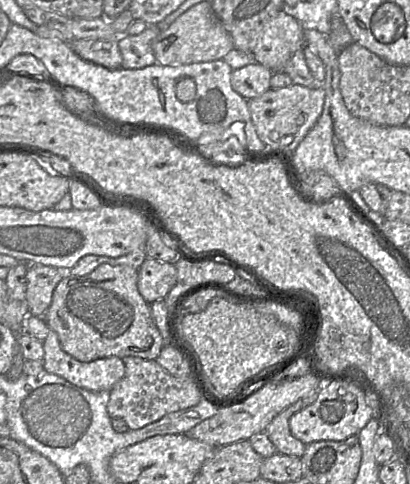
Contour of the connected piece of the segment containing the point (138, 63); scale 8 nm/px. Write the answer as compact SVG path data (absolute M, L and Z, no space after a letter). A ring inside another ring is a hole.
M149 25L138 35L120 35L117 44L122 55L122 67L141 69L156 63L151 44L157 34L156 25Z

